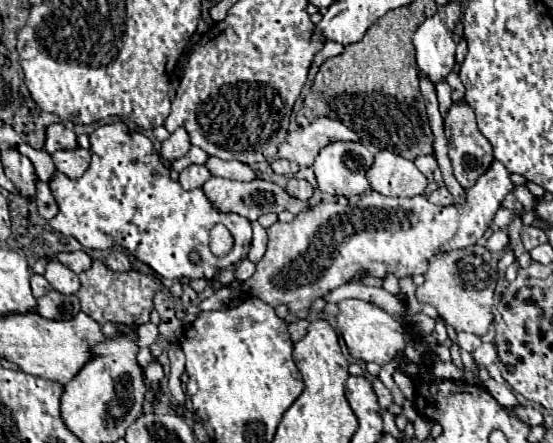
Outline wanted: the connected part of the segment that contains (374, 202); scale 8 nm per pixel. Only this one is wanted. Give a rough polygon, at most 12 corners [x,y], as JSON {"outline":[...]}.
{"outline":[[493,160],[465,204],[373,190],[267,228],[243,294],[307,318],[359,270],[425,274],[477,244],[511,190]]}

